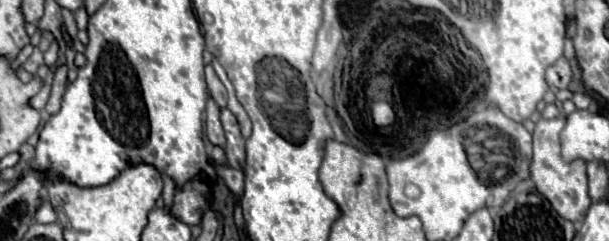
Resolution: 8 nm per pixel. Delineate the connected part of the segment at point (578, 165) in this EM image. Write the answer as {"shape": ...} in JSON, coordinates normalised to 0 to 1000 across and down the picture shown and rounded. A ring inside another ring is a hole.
{"shape":[[[915,481],[908,498],[895,498],[888,490],[878,515],[875,539],[875,656],[869,680],[869,739],[875,747],[882,797],[888,813],[895,813],[901,830],[901,846],[908,855],[908,871],[938,921],[954,921],[970,855],[970,822],[964,797],[964,714],[961,714],[961,664],[947,656],[941,672],[928,672],[921,656],[921,589],[918,589],[918,556],[928,531],[931,490],[928,481]]]}

